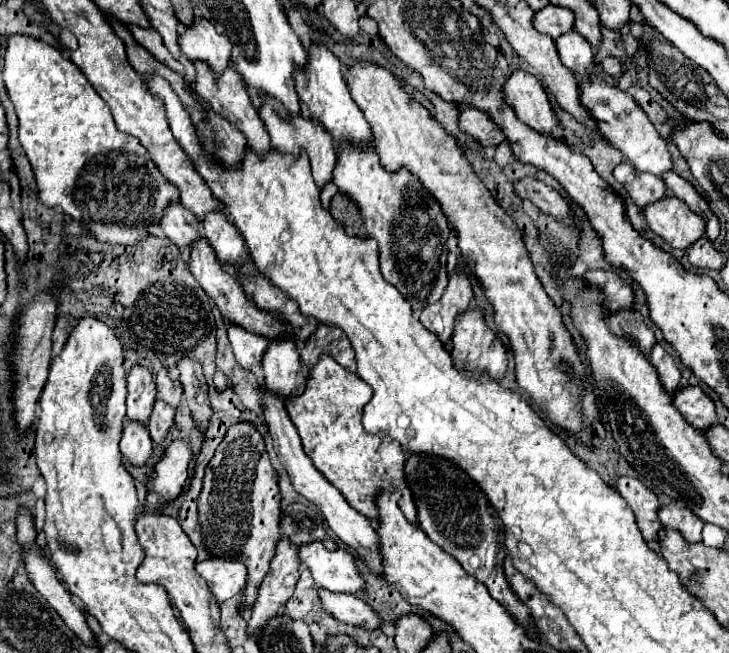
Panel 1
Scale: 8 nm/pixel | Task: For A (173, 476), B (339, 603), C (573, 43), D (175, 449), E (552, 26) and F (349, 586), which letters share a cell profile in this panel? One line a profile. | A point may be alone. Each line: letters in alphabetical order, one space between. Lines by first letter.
A D
B
C
E
F

